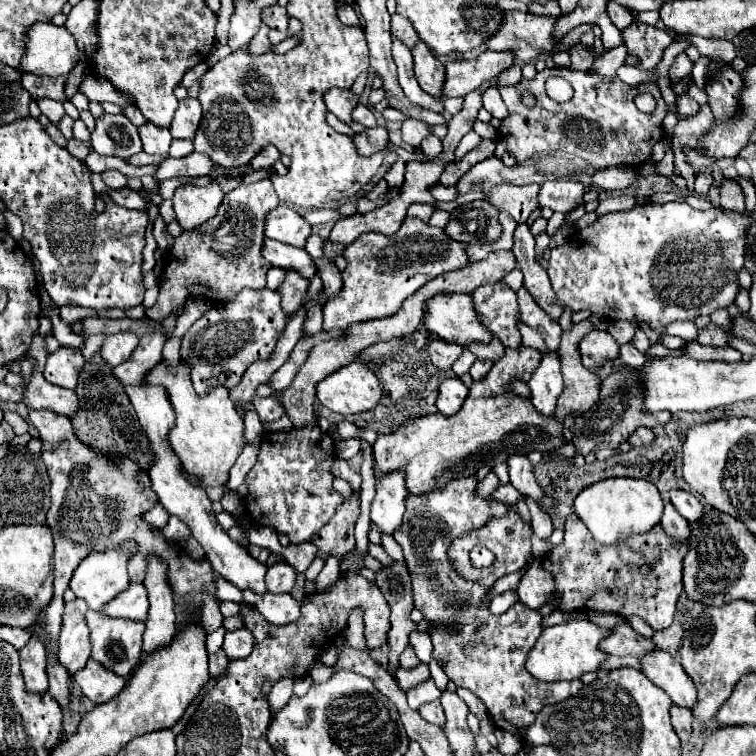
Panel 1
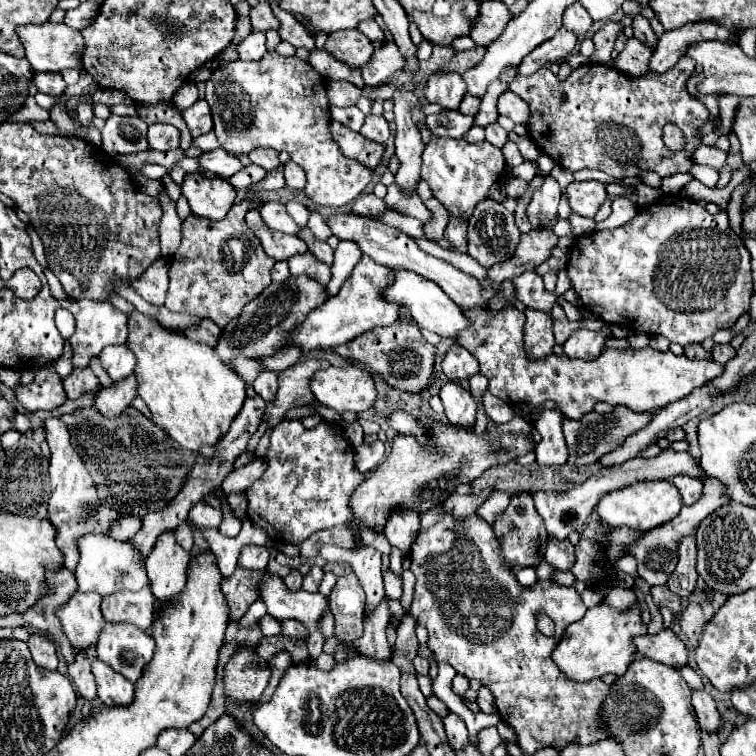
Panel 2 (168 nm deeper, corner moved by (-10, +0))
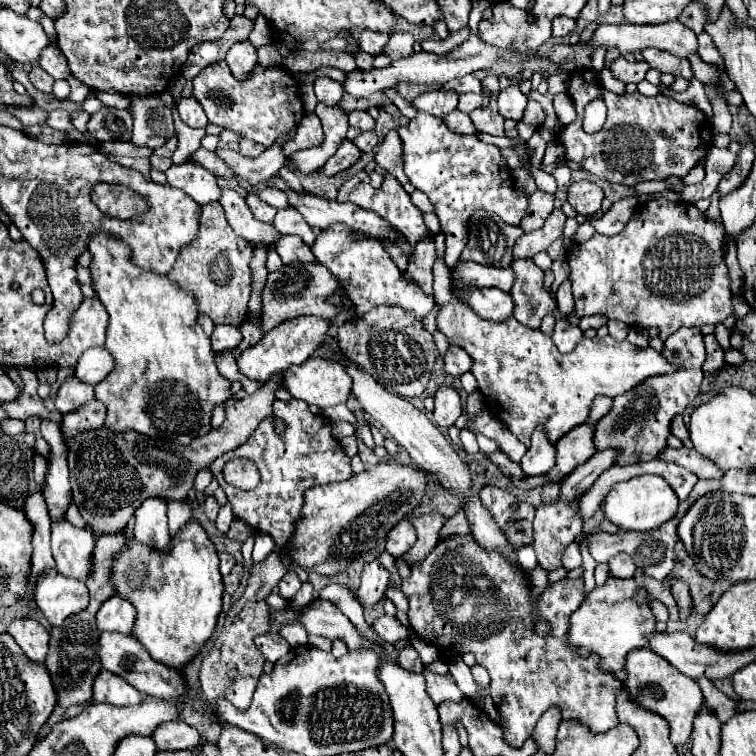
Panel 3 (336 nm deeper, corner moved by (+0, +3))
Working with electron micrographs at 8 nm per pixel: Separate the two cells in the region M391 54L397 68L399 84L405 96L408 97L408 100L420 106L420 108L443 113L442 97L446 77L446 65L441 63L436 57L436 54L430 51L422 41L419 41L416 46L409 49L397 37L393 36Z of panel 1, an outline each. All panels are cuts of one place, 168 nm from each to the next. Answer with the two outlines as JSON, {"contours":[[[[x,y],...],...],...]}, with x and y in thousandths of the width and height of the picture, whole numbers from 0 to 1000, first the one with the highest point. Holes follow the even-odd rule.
{"contours":[[[[520,48],[517,71],[525,90],[528,111],[530,118],[533,118],[536,127],[540,128],[540,132],[545,134],[546,138],[556,140],[556,143],[586,149],[587,142],[585,134],[566,127],[557,114],[554,114],[548,99],[548,81],[546,74],[544,73],[544,65],[541,65],[540,61],[536,61],[533,56],[525,52],[525,49]]],[[[558,54],[544,65],[544,73],[548,81],[548,99],[554,114],[566,127],[585,134],[590,86],[583,83],[577,71]]]]}

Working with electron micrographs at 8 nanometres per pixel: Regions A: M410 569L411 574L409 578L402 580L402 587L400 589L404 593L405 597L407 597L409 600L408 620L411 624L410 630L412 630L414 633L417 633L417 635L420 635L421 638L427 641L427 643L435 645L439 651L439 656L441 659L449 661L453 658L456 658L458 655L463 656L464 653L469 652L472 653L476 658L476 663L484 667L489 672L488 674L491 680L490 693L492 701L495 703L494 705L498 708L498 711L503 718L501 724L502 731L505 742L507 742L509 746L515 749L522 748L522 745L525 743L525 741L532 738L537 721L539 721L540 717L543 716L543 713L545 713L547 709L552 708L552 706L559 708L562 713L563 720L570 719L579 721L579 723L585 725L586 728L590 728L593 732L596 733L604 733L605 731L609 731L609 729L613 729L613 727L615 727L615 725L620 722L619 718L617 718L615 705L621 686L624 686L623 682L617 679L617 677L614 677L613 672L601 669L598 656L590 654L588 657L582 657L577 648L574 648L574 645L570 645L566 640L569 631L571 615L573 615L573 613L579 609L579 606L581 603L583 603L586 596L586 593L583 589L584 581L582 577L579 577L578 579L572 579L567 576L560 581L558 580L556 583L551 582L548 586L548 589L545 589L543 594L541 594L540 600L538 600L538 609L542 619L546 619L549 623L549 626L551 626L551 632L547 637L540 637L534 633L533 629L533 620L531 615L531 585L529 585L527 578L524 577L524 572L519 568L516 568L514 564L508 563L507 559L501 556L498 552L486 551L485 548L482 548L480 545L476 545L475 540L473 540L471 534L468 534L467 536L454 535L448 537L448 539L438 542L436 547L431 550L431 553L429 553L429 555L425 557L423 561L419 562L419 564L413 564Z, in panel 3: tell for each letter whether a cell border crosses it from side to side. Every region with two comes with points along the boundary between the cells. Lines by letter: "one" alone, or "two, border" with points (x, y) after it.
A: one

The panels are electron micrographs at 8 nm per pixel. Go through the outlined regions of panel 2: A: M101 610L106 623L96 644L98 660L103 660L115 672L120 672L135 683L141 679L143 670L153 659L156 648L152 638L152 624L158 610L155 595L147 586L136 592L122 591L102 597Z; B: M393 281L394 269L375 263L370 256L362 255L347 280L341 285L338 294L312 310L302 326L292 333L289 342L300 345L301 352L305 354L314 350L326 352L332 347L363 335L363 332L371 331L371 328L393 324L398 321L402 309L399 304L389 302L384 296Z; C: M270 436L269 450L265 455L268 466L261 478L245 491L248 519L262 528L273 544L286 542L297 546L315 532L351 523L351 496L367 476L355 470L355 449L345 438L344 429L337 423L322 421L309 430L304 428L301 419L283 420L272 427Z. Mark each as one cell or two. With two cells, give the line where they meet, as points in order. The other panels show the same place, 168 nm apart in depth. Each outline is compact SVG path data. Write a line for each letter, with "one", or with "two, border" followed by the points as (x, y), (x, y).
A: two, border (106, 622), (132, 623), (150, 632)
B: one
C: one

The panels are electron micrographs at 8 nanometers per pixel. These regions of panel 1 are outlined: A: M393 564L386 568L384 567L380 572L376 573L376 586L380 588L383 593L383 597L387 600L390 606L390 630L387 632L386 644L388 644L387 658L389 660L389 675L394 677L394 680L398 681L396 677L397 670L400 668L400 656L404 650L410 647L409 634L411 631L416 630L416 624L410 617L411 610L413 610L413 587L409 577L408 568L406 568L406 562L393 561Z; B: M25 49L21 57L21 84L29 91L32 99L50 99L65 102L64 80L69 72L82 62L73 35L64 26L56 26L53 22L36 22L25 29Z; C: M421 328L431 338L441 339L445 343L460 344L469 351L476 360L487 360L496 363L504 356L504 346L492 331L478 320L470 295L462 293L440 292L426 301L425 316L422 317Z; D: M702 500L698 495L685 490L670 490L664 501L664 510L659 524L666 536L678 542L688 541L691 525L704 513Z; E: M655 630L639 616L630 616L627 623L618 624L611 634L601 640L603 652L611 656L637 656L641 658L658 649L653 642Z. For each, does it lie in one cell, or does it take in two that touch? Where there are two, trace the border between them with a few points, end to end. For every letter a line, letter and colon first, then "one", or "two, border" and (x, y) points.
A: one
B: two, border (22, 72), (27, 71), (50, 76), (60, 75), (64, 78)
C: two, border (493, 334), (486, 342), (474, 340), (463, 346)
D: two, border (668, 499), (674, 509), (690, 526)
E: two, border (627, 623), (644, 637), (651, 638)

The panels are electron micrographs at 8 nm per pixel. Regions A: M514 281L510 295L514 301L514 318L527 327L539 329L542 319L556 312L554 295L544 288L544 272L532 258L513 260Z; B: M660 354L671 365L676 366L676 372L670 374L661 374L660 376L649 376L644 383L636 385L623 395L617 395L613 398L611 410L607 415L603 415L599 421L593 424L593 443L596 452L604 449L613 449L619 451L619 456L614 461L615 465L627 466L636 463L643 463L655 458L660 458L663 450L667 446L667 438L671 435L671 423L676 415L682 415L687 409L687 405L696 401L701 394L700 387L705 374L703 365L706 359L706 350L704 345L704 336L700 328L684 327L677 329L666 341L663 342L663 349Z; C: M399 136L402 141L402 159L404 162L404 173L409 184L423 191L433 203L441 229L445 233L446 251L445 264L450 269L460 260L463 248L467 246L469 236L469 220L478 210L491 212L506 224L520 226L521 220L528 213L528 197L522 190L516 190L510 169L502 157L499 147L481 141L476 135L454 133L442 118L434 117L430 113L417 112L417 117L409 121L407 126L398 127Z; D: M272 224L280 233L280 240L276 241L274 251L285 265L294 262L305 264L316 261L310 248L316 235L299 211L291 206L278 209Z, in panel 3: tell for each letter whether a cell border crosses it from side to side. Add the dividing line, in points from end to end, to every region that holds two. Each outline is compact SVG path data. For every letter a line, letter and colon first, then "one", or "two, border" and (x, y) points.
A: one
B: one
C: one
D: two, border (280, 234), (297, 234), (310, 245)

